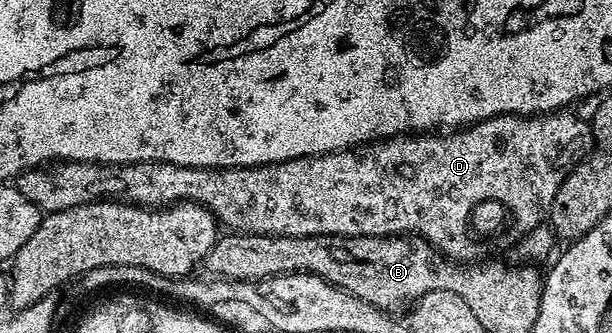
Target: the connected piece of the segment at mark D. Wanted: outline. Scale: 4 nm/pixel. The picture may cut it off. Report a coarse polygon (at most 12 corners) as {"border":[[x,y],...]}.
{"border":[[563,108],[267,166],[59,162],[46,214],[198,202],[227,231],[539,229],[595,149]]}

